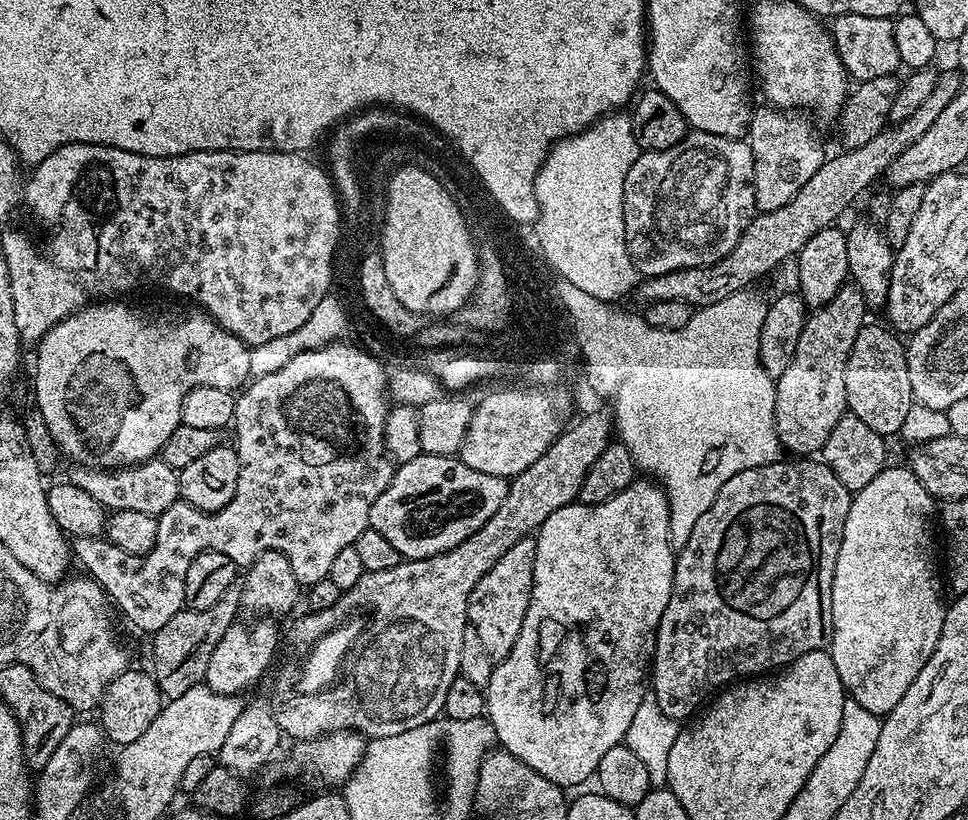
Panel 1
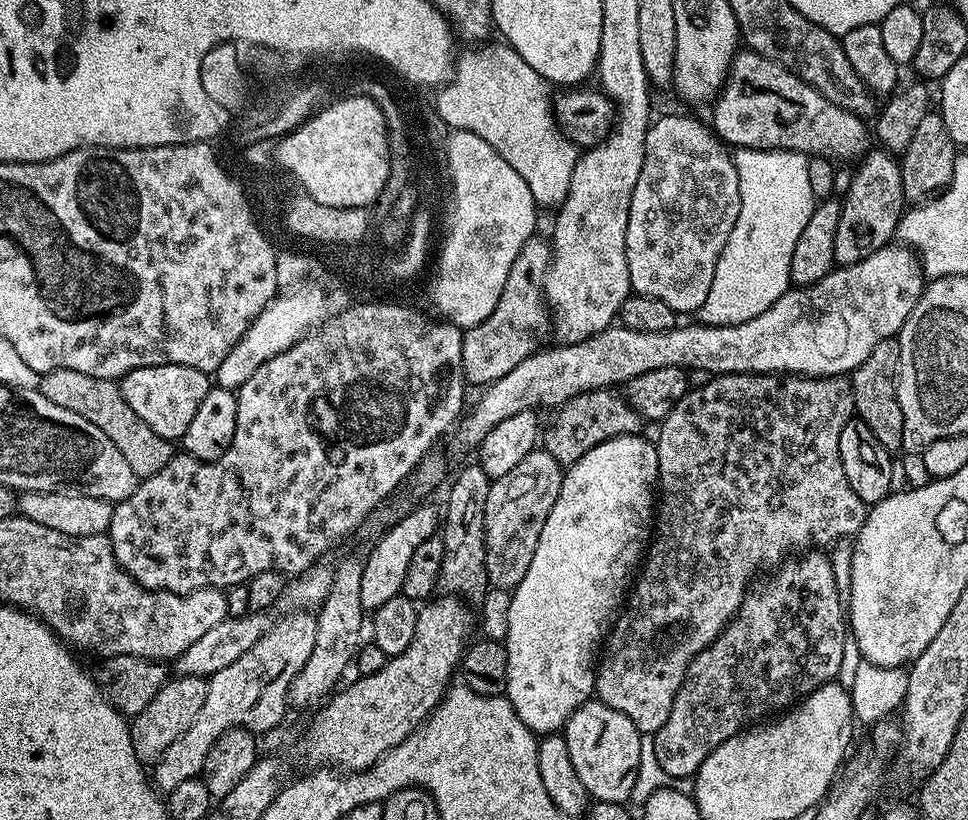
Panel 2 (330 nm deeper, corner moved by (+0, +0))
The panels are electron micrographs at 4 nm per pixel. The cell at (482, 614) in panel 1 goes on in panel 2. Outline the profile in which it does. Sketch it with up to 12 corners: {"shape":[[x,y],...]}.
{"shape":[[533,450],[486,494],[486,574],[526,578],[565,469]]}

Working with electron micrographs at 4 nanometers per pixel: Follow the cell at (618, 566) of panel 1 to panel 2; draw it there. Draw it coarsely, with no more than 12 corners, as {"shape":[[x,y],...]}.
{"shape":[[658,454],[567,465],[511,589],[506,693],[556,734],[654,535]]}

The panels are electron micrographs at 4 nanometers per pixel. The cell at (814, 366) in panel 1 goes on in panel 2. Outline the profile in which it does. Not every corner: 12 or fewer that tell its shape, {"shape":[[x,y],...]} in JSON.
{"shape":[[900,160],[859,161],[842,197],[834,258],[870,258],[906,211]]}

